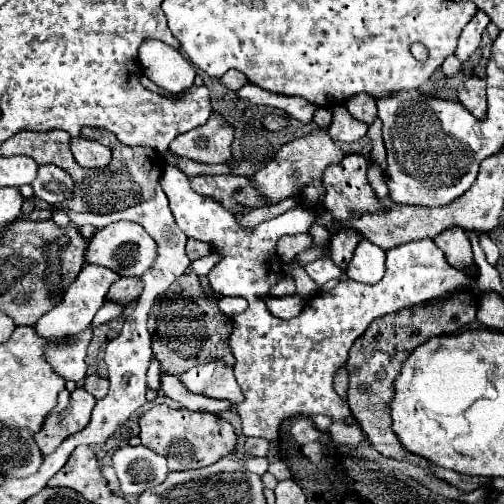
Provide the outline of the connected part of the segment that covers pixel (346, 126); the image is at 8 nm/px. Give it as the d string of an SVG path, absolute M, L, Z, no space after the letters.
M337 105L333 109L333 121L329 127L329 135L333 141L353 143L353 141L359 141L365 133L367 133L367 125L353 119L345 105Z

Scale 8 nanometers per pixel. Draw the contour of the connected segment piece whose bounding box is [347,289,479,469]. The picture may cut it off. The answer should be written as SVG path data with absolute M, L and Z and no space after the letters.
M463 289L457 293L451 293L447 297L439 297L439 301L429 301L423 305L415 305L409 309L401 309L397 313L385 315L375 319L367 333L355 341L355 345L349 351L347 359L347 371L349 371L349 407L357 423L361 425L365 437L371 441L371 445L385 457L397 459L397 461L409 461L417 463L427 469L429 461L423 457L417 457L413 453L407 453L401 445L395 433L391 433L391 411L389 403L393 397L393 381L401 371L403 361L409 357L409 353L425 343L427 339L435 335L447 335L457 333L469 323L475 321L475 311L479 305L479 295L471 289Z

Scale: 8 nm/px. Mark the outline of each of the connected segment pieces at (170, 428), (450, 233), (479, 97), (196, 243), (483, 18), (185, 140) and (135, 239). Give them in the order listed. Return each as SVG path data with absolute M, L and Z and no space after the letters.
M155 405L153 409L145 411L139 419L139 425L141 425L139 433L141 445L163 455L169 461L169 471L201 469L211 463L217 463L235 449L237 439L233 425L221 419L219 415L187 409L171 409L167 405Z
M451 227L439 233L435 239L435 245L445 253L445 259L449 261L451 267L465 271L473 263L473 253L471 253L471 243L467 239L467 233L461 227Z
M469 75L461 87L457 89L459 101L477 117L483 119L487 113L487 99L485 99L485 79Z
M189 238L186 243L186 254L191 261L204 257L211 252L211 246L202 241Z
M477 9L477 13L473 15L473 19L461 31L459 45L457 45L457 51L455 51L455 55L459 57L459 61L467 61L475 53L475 49L481 43L481 33L485 31L487 25L489 25L489 17L485 15L485 11Z
M213 113L205 125L177 135L169 151L185 155L197 163L225 163L231 153L233 129L219 113Z
M117 221L103 229L97 229L85 251L87 265L107 267L121 277L141 277L151 261L155 261L155 241L151 241L149 233L143 231L141 225L135 225L131 221Z

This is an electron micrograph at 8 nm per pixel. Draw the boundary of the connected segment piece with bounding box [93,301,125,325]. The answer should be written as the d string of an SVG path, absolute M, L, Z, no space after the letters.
M105 301L105 305L97 311L97 315L95 315L95 319L93 319L93 325L107 323L107 321L115 319L117 315L123 315L123 311L125 311L125 305L119 305L119 307L117 307L113 301Z

